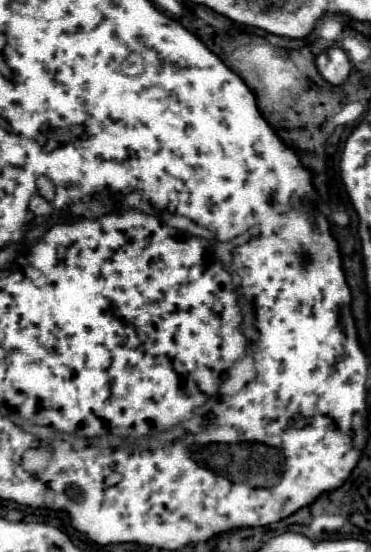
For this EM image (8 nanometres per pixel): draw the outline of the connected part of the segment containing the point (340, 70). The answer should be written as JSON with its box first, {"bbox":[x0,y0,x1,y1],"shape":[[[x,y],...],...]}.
{"bbox":[315,48,351,86],"shape":[[[341,48],[325,50],[323,54],[315,58],[315,64],[321,76],[333,86],[341,86],[343,82],[347,82],[349,72],[351,72],[351,62]]]}

